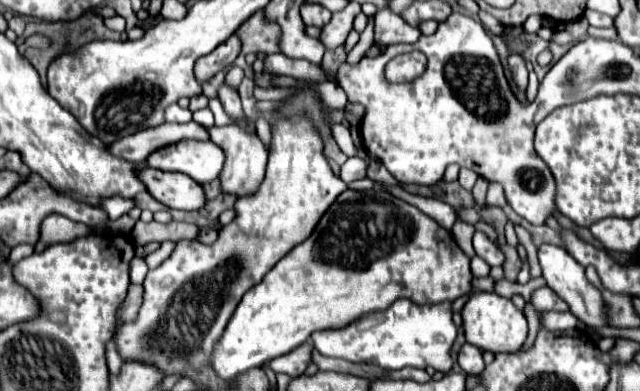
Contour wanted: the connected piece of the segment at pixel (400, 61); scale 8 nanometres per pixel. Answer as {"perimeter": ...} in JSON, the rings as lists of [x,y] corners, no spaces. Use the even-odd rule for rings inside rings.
{"perimeter":[[[407,53],[407,55],[399,55],[395,57],[387,69],[385,75],[389,81],[411,81],[415,77],[419,77],[425,71],[425,55],[423,53]]]}

